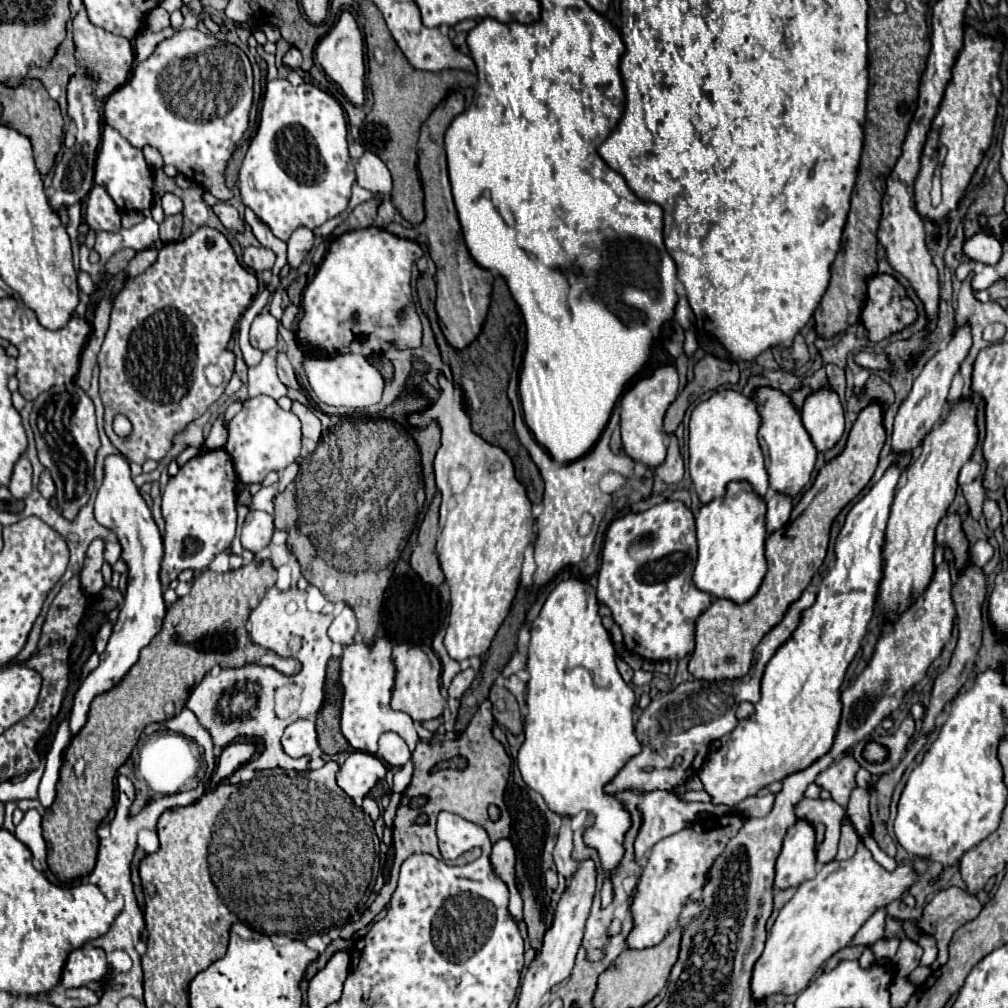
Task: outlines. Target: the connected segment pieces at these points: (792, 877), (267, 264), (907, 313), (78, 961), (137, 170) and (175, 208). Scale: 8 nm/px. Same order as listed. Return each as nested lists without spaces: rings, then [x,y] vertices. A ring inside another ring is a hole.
[[[797,819],[783,839],[783,849],[775,865],[775,887],[787,889],[813,879],[817,873],[815,827],[807,819]]]
[[[247,247],[247,249],[243,249],[243,261],[249,269],[253,269],[255,273],[261,273],[261,271],[273,267],[275,255],[273,255],[273,251],[269,251],[265,247]]]
[[[875,275],[867,281],[867,303],[861,311],[861,321],[871,341],[881,341],[915,319],[915,305],[907,299],[903,285],[895,277]]]
[[[87,943],[69,955],[69,961],[67,961],[63,977],[61,977],[61,985],[67,989],[83,987],[91,981],[101,981],[105,977],[105,973],[107,973],[105,951]]]
[[[105,125],[101,133],[101,151],[95,163],[95,185],[105,187],[121,211],[143,211],[153,203],[153,175],[143,151],[133,147],[119,131]]]
[[[165,193],[161,199],[161,207],[165,211],[165,215],[175,215],[183,211],[183,201],[179,197],[175,197],[173,193]]]

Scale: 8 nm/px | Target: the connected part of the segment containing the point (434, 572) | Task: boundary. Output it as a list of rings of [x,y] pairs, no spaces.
[[[439,495],[433,499],[417,535],[417,547],[411,555],[413,571],[429,585],[441,585],[445,581],[435,555],[435,541],[439,535]]]

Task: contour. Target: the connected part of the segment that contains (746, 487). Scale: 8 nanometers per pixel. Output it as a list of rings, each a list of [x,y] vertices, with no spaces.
[[[729,483],[723,499],[707,503],[697,515],[697,565],[693,583],[699,591],[715,599],[729,599],[737,605],[747,603],[765,577],[765,499],[751,491],[749,483]]]

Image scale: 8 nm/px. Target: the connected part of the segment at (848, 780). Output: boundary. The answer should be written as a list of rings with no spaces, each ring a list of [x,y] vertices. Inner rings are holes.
[[[847,755],[843,757],[839,763],[833,763],[827,771],[819,773],[815,783],[821,787],[821,789],[827,789],[833,799],[839,803],[839,805],[847,805],[849,801],[849,793],[853,791],[853,787],[857,785],[855,783],[855,773],[857,773],[859,765],[857,761]]]

